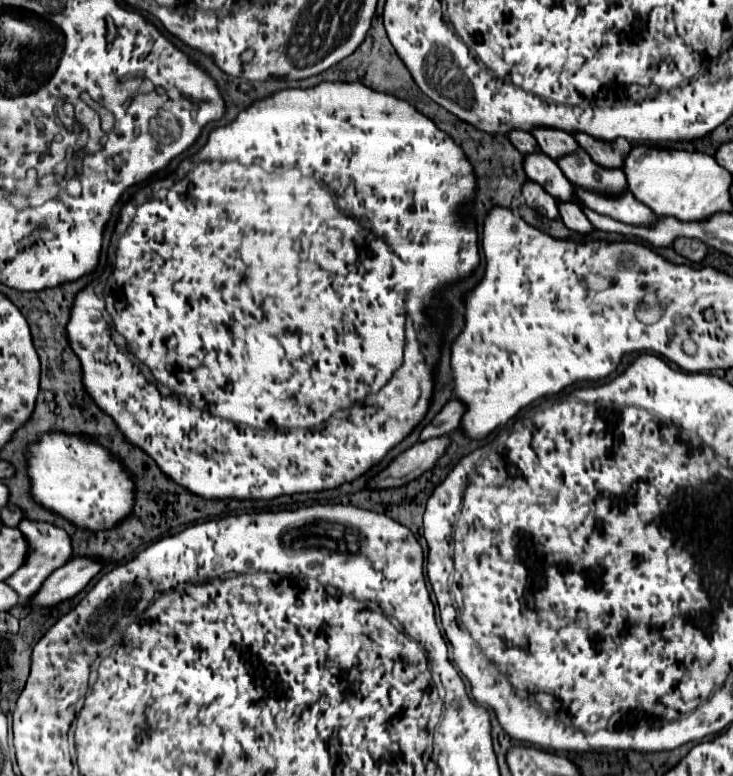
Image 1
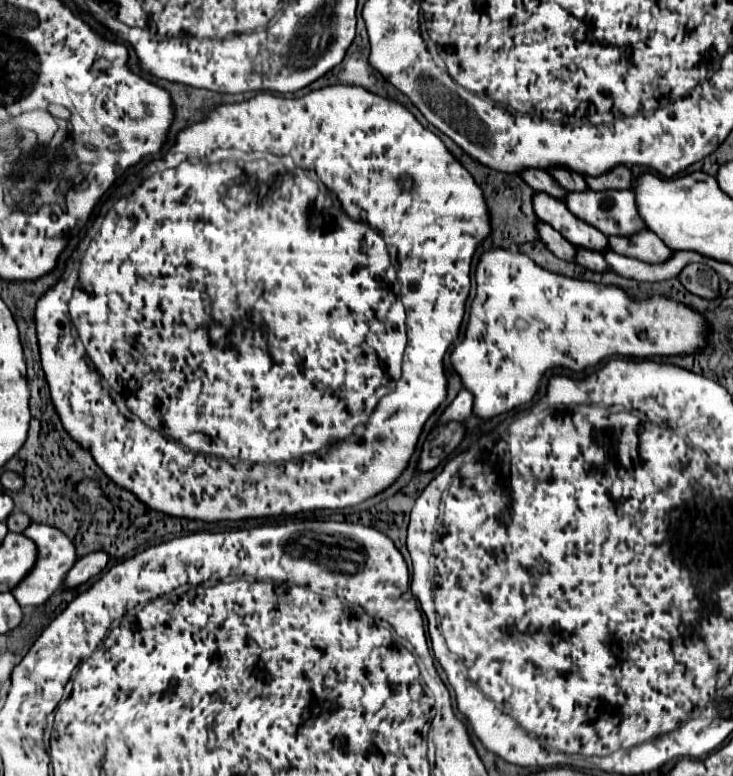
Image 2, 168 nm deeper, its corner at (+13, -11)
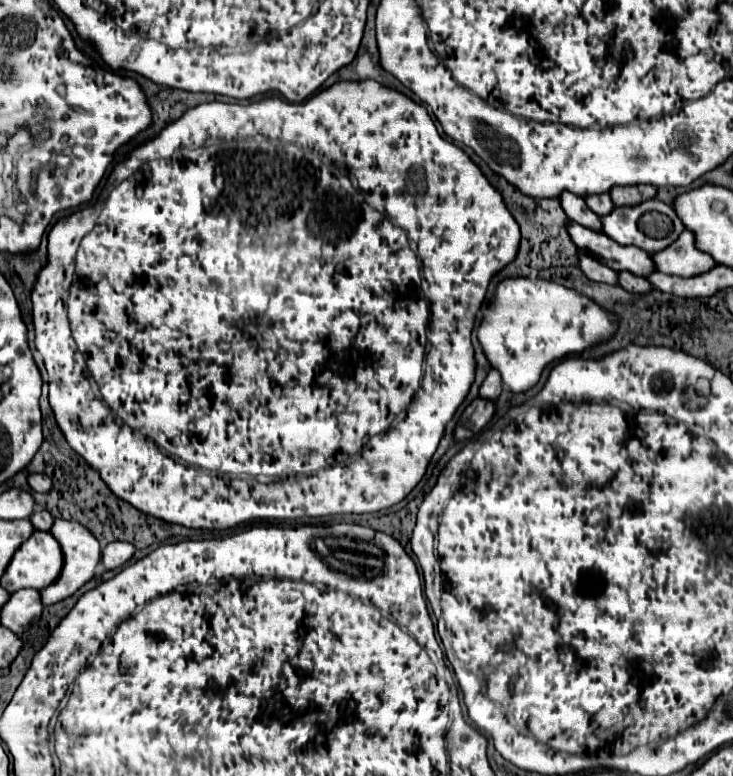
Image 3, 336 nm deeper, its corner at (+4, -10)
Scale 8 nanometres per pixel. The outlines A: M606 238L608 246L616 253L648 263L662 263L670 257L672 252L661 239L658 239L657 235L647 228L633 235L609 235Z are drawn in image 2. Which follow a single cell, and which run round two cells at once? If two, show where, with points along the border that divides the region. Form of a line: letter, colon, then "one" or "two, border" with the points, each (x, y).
A: one

